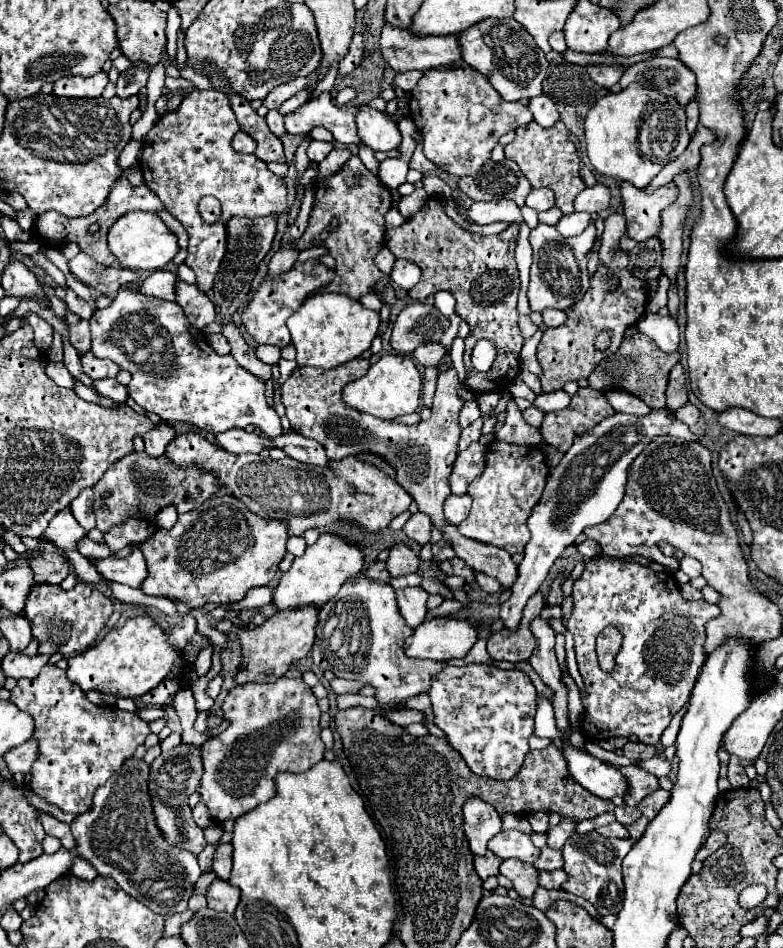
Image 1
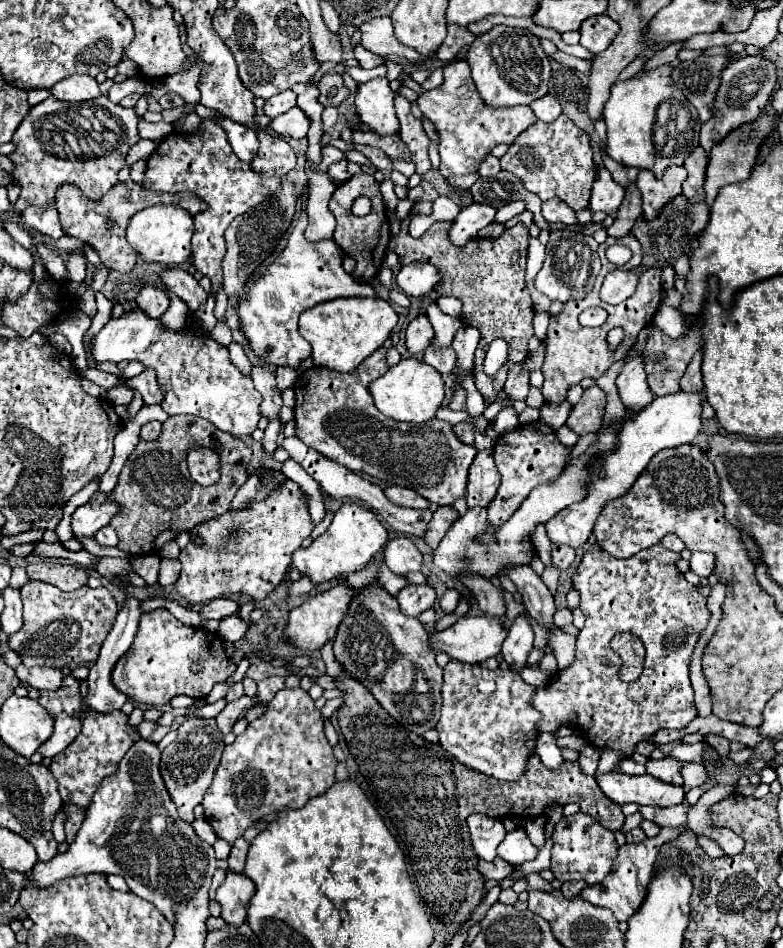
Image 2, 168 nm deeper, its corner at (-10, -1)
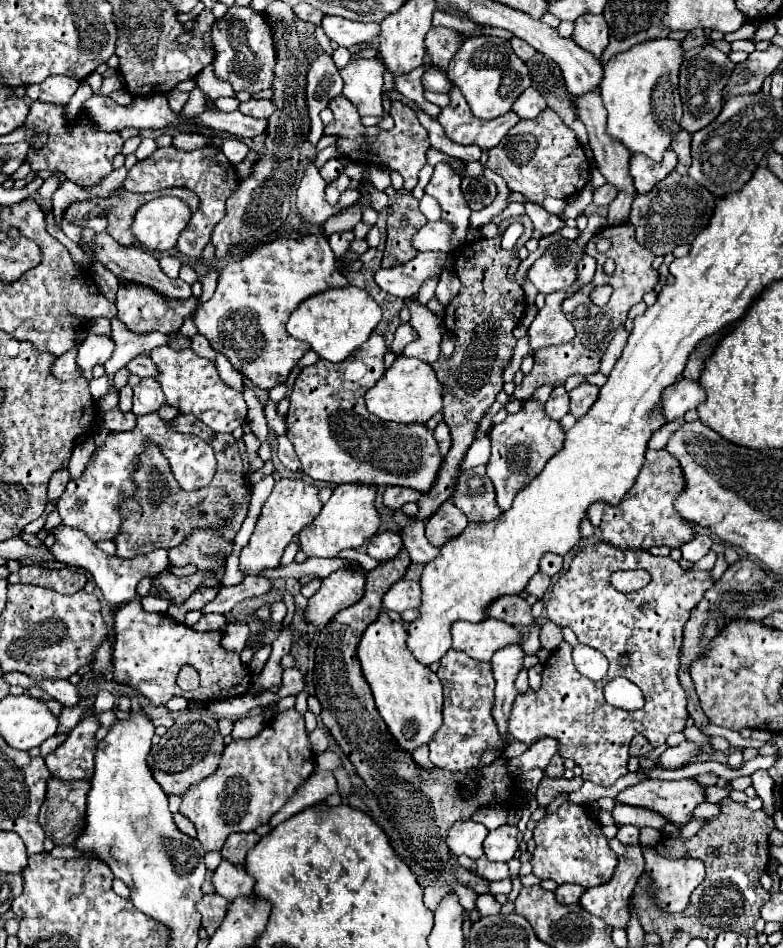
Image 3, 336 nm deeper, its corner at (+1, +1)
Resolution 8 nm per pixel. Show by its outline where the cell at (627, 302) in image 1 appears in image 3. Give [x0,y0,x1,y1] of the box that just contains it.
[512,224,660,400]

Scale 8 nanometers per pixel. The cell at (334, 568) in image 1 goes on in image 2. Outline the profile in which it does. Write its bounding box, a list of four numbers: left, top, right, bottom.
[293,502,387,586]

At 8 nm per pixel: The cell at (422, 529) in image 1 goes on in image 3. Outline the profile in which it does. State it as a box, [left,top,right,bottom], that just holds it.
[426,500,466,546]

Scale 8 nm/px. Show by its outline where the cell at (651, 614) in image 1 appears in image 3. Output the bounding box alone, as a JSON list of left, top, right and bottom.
[510,542,714,788]

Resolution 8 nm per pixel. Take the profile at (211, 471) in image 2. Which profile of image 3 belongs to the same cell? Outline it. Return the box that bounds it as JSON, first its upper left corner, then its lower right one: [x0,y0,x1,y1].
[56,412,216,542]

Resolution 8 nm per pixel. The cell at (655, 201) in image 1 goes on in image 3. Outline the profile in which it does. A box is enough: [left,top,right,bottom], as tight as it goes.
[630,150,676,194]

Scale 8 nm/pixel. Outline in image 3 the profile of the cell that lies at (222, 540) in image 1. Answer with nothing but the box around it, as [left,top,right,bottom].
[240,480,322,576]

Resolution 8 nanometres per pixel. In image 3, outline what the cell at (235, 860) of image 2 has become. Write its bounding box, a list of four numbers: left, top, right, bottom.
[220,832,260,864]

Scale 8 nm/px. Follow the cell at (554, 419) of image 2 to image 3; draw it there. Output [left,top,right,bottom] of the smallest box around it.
[546,386,570,420]

